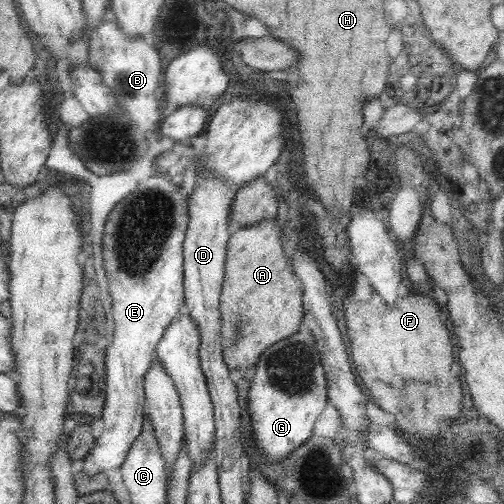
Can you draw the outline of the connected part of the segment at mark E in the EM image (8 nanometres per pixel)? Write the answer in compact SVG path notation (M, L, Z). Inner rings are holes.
M155 175L147 178L143 182L139 182L132 193L122 198L113 208L109 211L106 216L105 223L103 225L103 231L101 236L101 256L102 256L102 268L105 271L105 278L107 279L107 291L105 295L111 303L111 318L113 318L113 335L111 336L111 344L105 348L104 353L104 376L105 376L105 387L104 387L104 403L101 412L101 418L103 419L103 431L99 436L94 439L94 444L91 450L86 454L82 460L82 473L92 475L109 468L119 468L120 464L124 461L125 455L132 445L132 442L139 436L142 429L141 419L143 419L143 404L144 404L144 388L142 387L144 374L147 372L151 361L154 359L155 348L165 327L174 319L178 314L179 310L182 310L183 305L183 272L182 272L182 242L185 236L186 224L188 223L188 212L186 209L187 198L183 197L179 193L180 187L169 183L168 175Z

